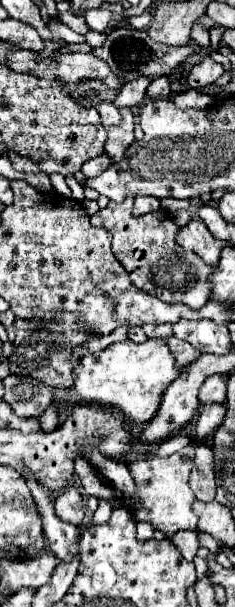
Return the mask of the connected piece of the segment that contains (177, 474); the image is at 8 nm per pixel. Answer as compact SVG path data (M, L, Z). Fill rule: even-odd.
M188 444L172 456L128 464L130 474L136 480L138 498L140 498L140 510L134 512L136 520L150 522L156 530L164 532L166 536L178 530L196 530L198 516L192 510L192 502L196 498L192 488L188 486L188 476L192 472L192 458L194 458L194 444Z

